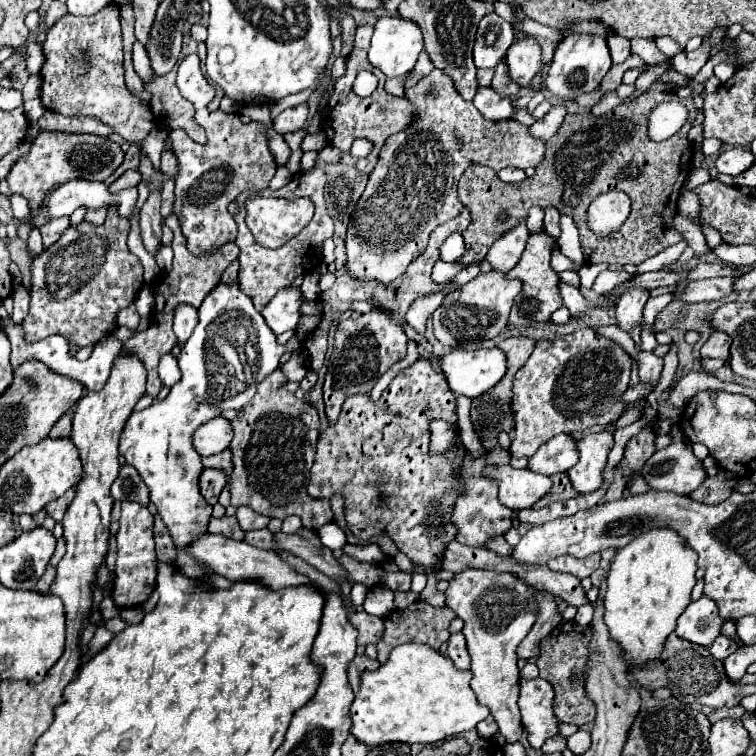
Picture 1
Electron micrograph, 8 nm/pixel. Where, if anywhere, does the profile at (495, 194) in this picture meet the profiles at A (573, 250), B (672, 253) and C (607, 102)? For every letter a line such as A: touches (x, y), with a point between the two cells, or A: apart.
A: touches (578, 235)
B: touches (660, 251)
C: touches (607, 112)

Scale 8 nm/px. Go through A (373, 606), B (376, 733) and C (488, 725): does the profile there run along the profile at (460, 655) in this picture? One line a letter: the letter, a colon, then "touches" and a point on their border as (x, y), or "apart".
A: apart
B: touches (455, 665)
C: apart

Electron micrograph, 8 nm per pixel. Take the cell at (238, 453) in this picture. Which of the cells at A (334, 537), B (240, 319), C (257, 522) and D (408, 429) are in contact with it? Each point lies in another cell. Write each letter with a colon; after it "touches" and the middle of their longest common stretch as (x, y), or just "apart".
A: touches (323, 525)
B: touches (258, 386)
C: touches (254, 511)
D: touches (310, 473)

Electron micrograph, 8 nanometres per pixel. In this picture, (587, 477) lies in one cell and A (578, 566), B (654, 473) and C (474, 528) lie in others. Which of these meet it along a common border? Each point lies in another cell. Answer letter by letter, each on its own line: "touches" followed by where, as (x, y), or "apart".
A: apart
B: apart
C: apart

